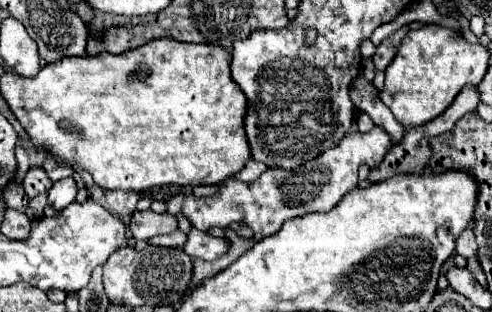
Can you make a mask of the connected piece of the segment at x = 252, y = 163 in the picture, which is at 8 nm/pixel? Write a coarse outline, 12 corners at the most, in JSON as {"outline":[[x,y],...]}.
{"outline":[[248,160],[238,180],[254,180],[268,166],[256,160]]}

